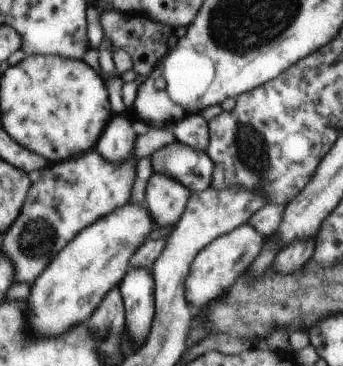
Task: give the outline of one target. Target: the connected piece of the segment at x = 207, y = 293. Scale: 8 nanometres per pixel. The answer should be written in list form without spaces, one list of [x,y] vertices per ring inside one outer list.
[[[248,223],[238,226],[232,233],[218,237],[196,254],[194,263],[190,265],[190,273],[186,279],[186,301],[192,307],[202,307],[212,299],[218,299],[228,291],[230,285],[248,269],[248,265],[258,257],[262,251],[264,237]]]

